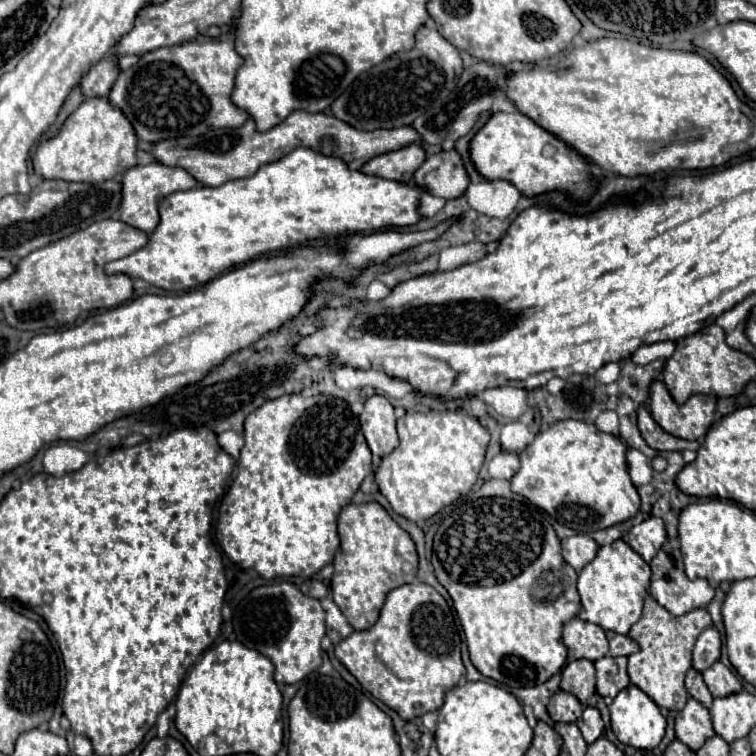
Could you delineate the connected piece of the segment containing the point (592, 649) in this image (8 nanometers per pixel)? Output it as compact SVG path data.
M572 618L564 624L562 640L568 648L568 660L586 658L596 662L598 658L608 654L608 640L604 630L580 618Z

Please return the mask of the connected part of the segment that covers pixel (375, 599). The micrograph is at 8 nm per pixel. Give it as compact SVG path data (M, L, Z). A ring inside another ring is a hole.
M376 502L344 506L338 516L338 534L340 554L334 556L332 598L354 630L366 630L376 622L386 594L416 578L416 548L410 534L404 532Z

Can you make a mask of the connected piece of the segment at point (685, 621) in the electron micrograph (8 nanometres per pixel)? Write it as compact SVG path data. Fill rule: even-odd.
M652 596L646 598L640 620L630 628L628 636L638 642L640 652L628 656L628 676L634 686L646 692L660 708L680 712L686 706L688 692L684 688L684 676L692 666L692 646L698 634L712 624L704 608L692 610L682 616L672 616Z

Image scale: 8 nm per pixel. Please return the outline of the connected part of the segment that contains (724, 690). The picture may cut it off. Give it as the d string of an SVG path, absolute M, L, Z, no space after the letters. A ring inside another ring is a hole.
M716 662L710 668L706 668L702 672L702 678L704 678L704 682L706 682L706 686L714 698L728 696L728 694L742 690L740 680L722 662Z

